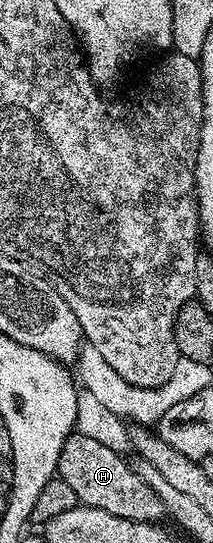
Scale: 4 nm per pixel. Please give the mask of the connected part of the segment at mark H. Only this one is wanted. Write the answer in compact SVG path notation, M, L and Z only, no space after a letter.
M75 432L68 435L56 465L56 474L70 484L79 505L98 508L110 512L110 516L135 522L159 523L165 517L162 500L145 481L139 479L129 459L106 448L106 444L98 444L98 440L90 440L90 436Z

